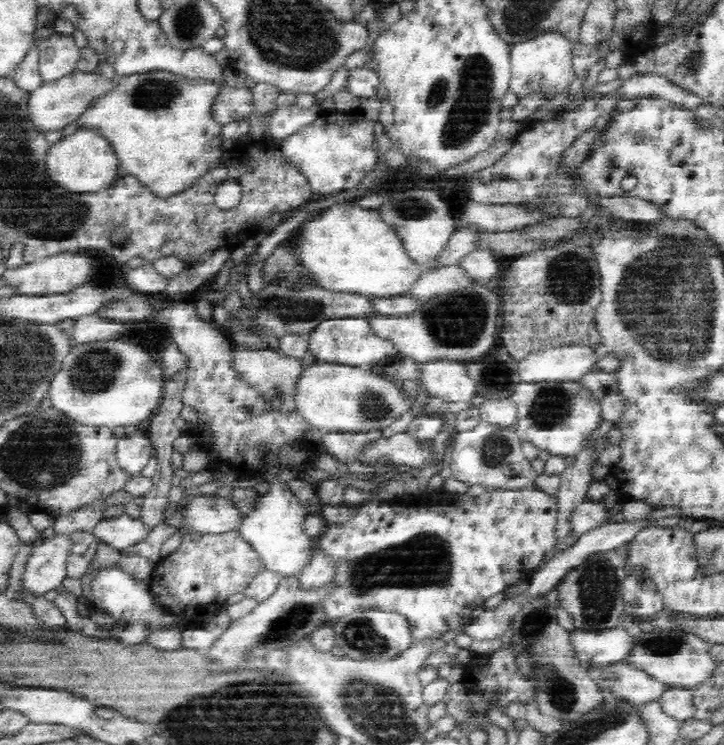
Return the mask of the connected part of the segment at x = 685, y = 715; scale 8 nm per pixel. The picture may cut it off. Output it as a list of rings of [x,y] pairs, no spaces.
[[[671,686],[659,700],[662,710],[677,721],[688,722],[696,718],[696,693],[692,689]]]

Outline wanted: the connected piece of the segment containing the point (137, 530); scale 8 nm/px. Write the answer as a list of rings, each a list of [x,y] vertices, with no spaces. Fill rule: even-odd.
[[[124,513],[116,518],[102,519],[98,522],[94,534],[122,551],[138,546],[140,542],[146,542],[152,534],[152,526],[148,526],[140,517],[136,519]]]

